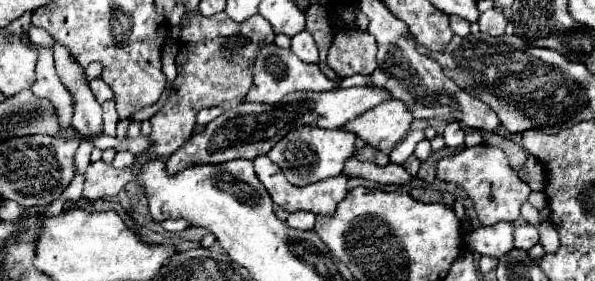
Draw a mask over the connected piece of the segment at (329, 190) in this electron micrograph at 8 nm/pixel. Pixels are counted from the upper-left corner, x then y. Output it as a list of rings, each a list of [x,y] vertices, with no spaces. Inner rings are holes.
[[[261,155],[253,161],[255,165],[255,173],[259,177],[259,181],[265,185],[265,189],[269,191],[271,199],[275,205],[283,207],[287,213],[295,213],[295,211],[311,211],[313,215],[333,215],[333,211],[337,209],[337,203],[347,195],[347,181],[349,177],[347,175],[337,175],[337,177],[329,177],[329,179],[323,179],[323,181],[317,181],[313,185],[307,185],[307,187],[295,187],[291,185],[283,171],[267,157],[267,155]]]

